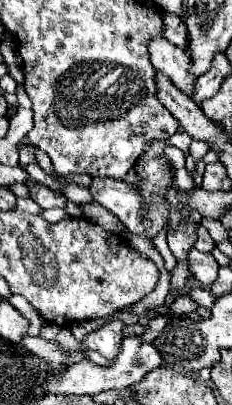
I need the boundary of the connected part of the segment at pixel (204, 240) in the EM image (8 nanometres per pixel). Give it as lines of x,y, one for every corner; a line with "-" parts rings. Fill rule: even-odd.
199,225
199,231
197,231
197,243
195,243
195,249
199,251
213,251
215,249
215,241
211,239
211,235
207,233
207,229
203,229
203,225

